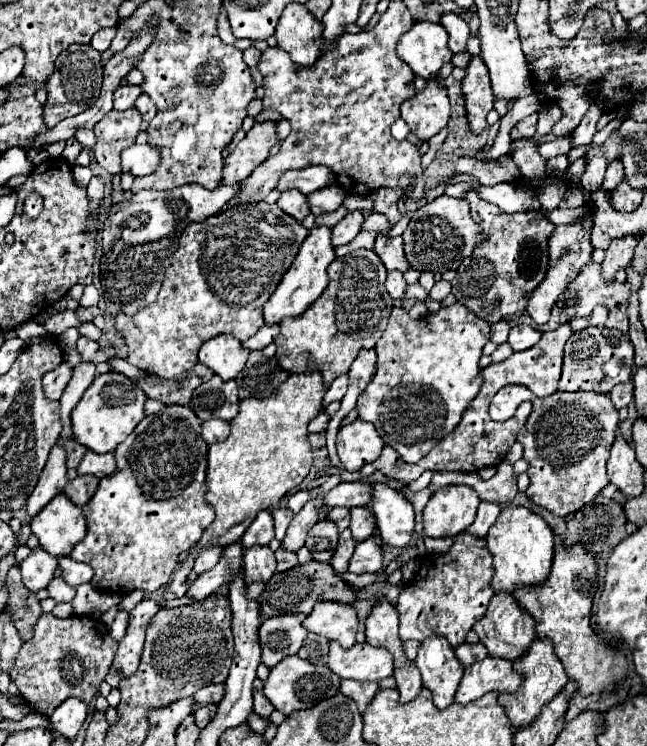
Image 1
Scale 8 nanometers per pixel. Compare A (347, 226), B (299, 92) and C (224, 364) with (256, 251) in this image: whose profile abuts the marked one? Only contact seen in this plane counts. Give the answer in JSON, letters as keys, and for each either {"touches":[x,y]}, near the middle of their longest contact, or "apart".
{"A":"apart","B":{"touches":[239,204]},"C":{"touches":[216,336]}}

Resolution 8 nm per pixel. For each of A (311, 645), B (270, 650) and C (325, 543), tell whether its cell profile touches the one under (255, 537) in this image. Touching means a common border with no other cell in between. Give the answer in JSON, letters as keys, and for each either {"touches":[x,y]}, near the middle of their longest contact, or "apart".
{"A":"apart","B":"apart","C":"apart"}

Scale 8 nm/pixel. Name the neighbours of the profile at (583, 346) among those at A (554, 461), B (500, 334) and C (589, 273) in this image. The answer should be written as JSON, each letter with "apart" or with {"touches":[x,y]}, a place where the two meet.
{"A":{"touches":[583,390]},"B":"apart","C":{"touches":[615,330]}}

